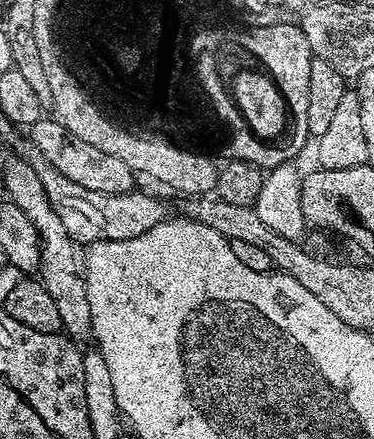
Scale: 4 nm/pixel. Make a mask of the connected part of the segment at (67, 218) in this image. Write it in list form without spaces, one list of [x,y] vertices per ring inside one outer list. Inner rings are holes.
[[[36,161],[33,167],[41,179],[46,196],[58,210],[65,230],[80,245],[93,246],[98,240],[135,240],[168,219],[166,202],[147,192],[132,190],[125,194],[97,194],[97,190],[77,186],[77,182],[70,181],[43,161]]]

